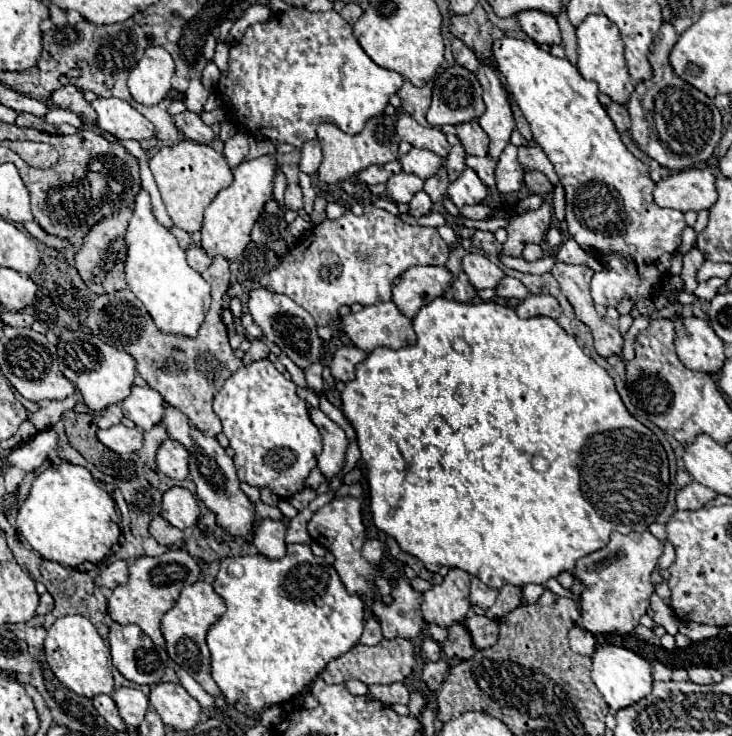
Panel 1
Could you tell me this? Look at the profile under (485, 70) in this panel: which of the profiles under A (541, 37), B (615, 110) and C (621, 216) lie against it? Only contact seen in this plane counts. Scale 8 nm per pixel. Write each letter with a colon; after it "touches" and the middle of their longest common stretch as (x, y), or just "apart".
A: apart
B: apart
C: touches (501, 80)

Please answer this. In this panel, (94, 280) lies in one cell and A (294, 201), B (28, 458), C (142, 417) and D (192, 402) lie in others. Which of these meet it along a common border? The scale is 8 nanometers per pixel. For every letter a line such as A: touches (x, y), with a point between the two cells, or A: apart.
A: apart
B: apart
C: apart
D: touches (112, 292)

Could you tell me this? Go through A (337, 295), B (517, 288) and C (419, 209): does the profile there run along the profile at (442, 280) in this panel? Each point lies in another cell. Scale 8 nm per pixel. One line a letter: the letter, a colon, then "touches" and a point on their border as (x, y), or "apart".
A: touches (408, 268)
B: apart
C: apart

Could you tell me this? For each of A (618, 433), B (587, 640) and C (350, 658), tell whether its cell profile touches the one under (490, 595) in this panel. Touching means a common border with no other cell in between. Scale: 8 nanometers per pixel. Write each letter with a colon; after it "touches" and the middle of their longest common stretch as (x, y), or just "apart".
A: touches (485, 582)
B: apart
C: apart

